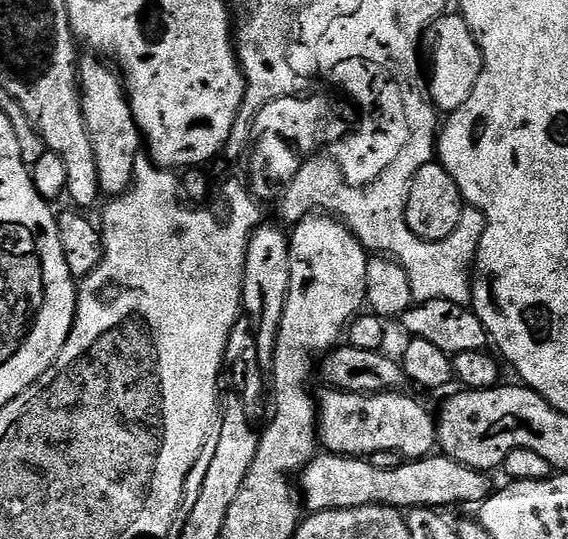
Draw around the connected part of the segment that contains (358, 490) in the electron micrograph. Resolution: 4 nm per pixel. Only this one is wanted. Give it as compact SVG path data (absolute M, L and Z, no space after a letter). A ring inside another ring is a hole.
M325 451L315 456L303 472L298 476L298 488L302 493L303 503L309 513L314 512L337 512L347 508L361 508L362 506L374 506L384 504L387 508L398 508L411 510L413 508L435 508L437 510L448 510L451 504L468 504L479 506L488 499L490 487L489 477L476 468L468 468L459 464L457 460L443 454L429 454L419 458L409 459L401 462L394 470L382 470L374 466L371 459L358 456L345 456L335 452Z

